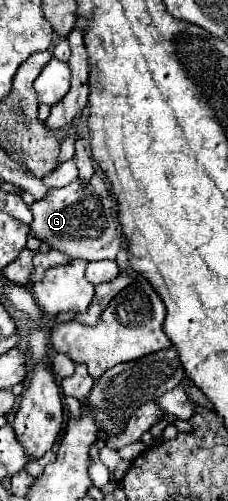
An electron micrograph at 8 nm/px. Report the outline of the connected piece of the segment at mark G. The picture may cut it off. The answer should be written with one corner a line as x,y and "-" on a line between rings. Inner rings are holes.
94,174
90,182
74,180
64,188
52,188
50,194
32,204
34,220
30,230
42,242
48,242
52,248
62,250
66,254
74,254
82,260
100,261
116,260
118,250
122,248
122,228
118,222
114,208
114,198
102,180
102,176

